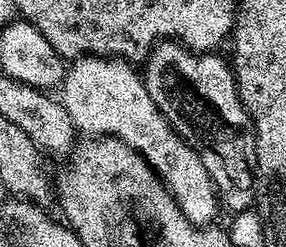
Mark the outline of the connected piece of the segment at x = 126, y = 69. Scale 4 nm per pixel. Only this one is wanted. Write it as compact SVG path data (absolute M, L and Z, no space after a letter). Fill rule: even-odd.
M89 54L79 57L65 71L62 81L62 89L64 88L62 103L66 114L70 114L73 128L80 132L84 131L84 134L92 138L115 136L117 140L126 142L126 146L130 146L139 156L144 157L146 163L156 171L156 175L160 177L164 187L176 199L176 205L180 207L182 214L191 224L211 225L215 221L212 219L216 216L216 204L218 208L218 193L206 166L202 166L200 155L172 129L172 125L160 113L158 106L150 98L141 73L137 69L135 72L132 68L135 67L123 58L109 58L104 54Z

